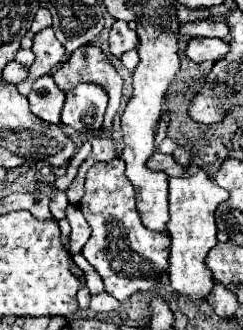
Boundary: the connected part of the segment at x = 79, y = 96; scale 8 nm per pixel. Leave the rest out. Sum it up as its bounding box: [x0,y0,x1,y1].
[61,83,109,133]

